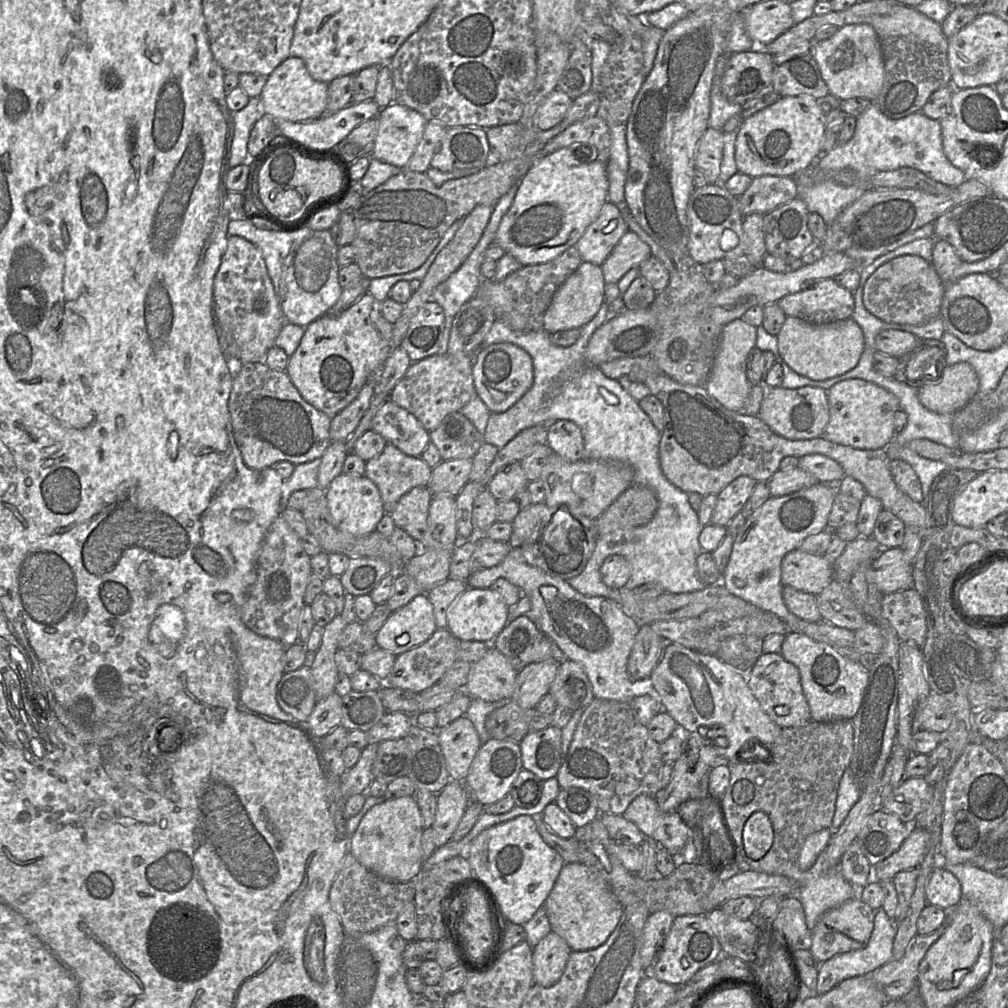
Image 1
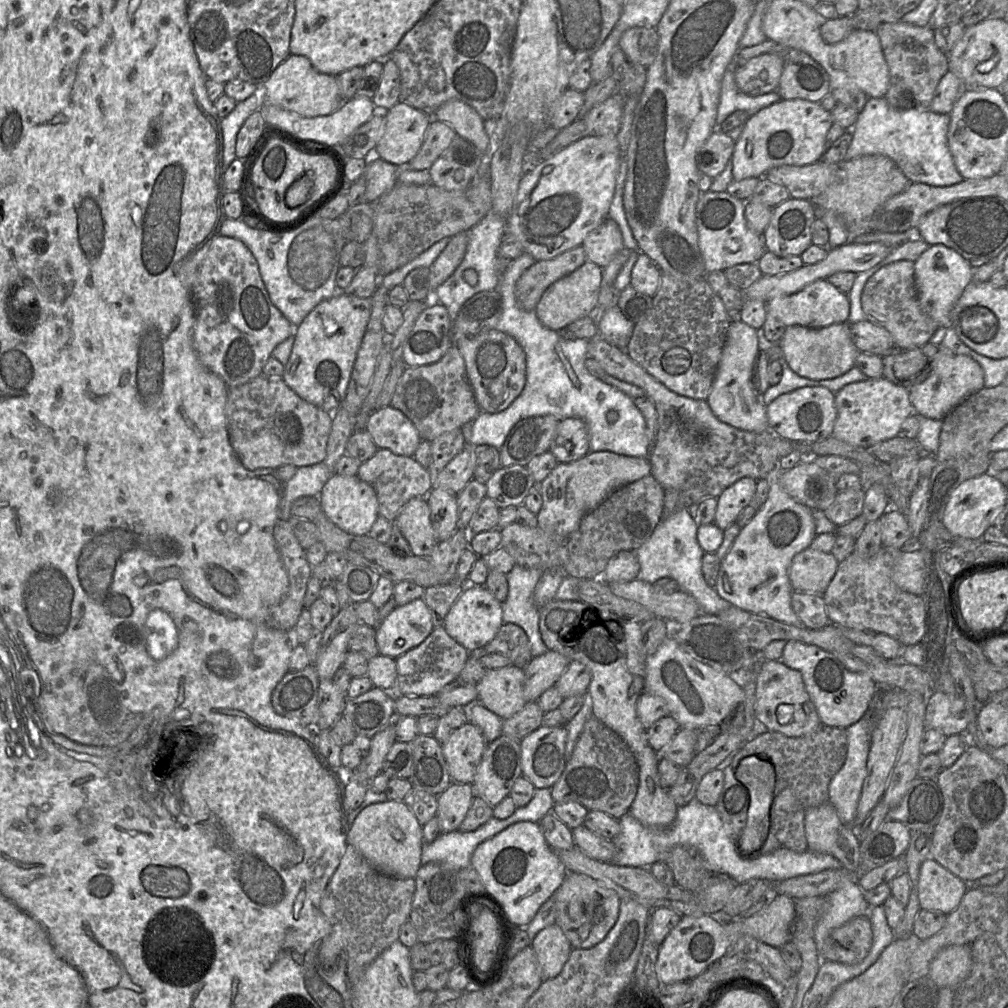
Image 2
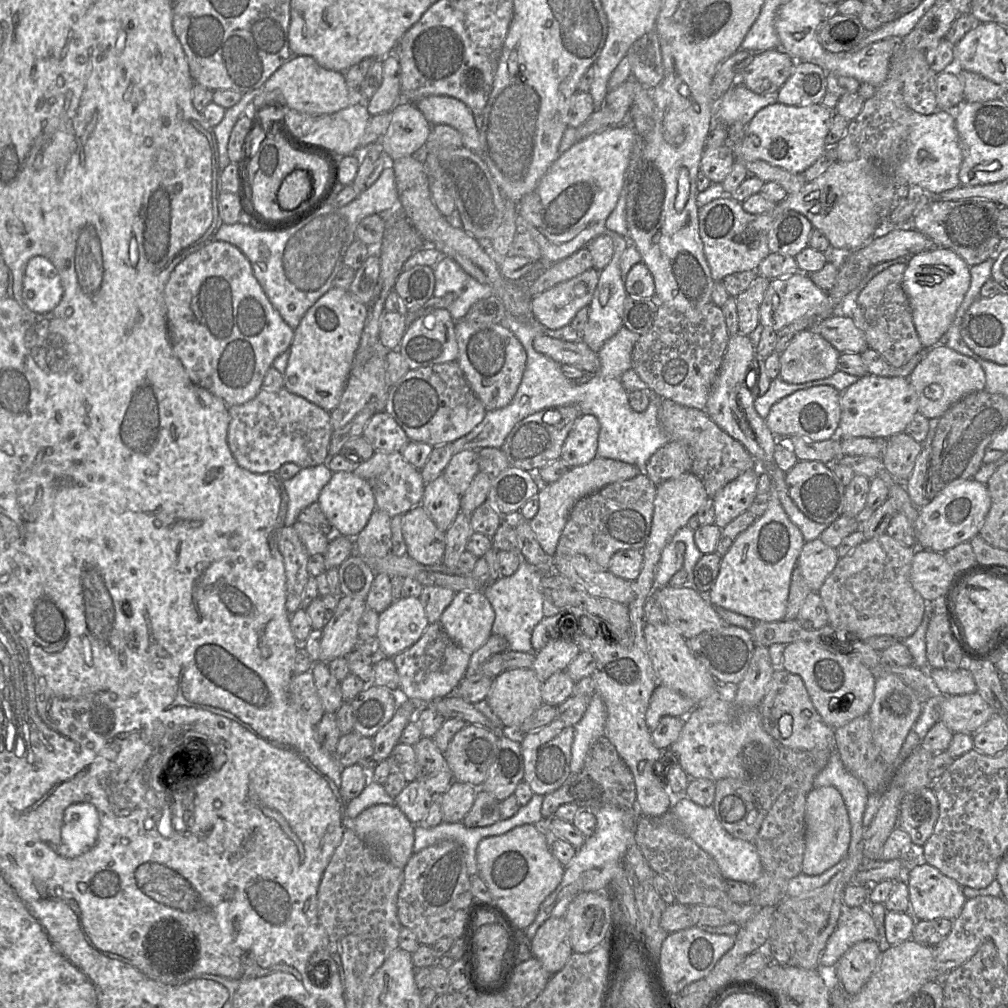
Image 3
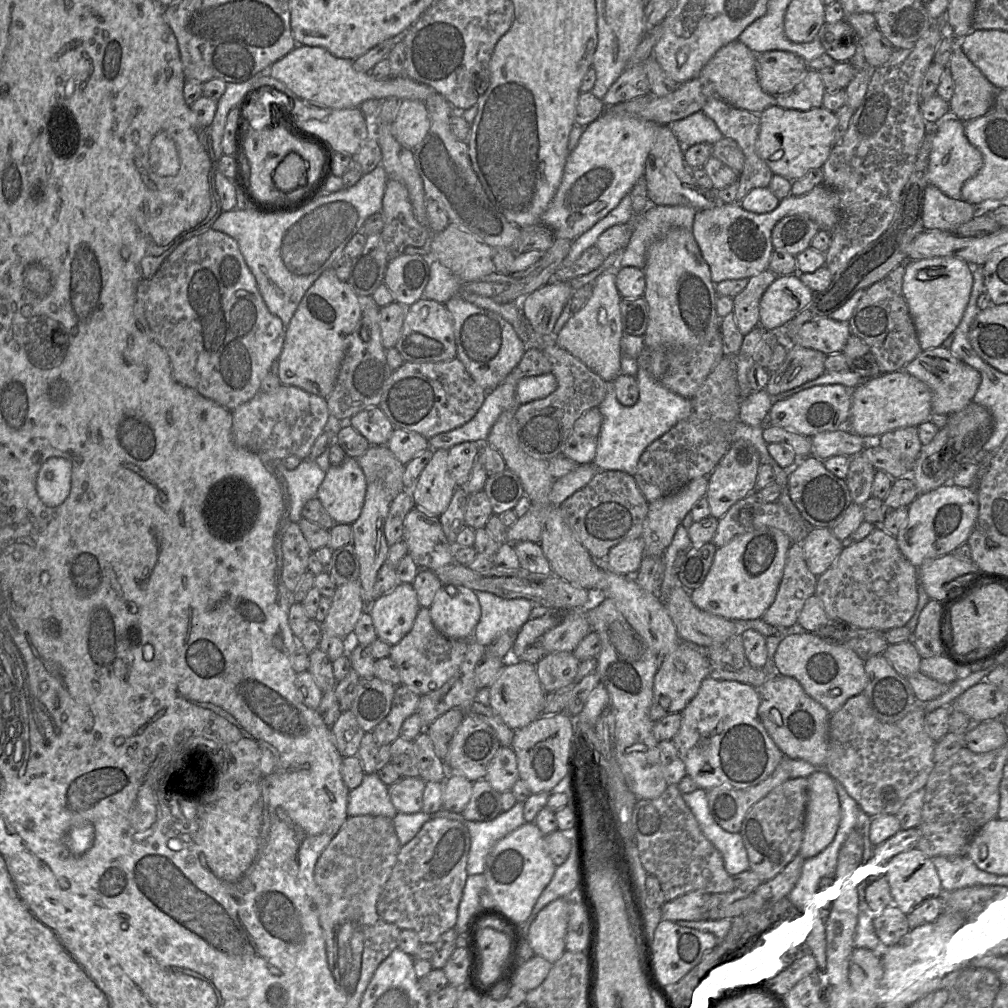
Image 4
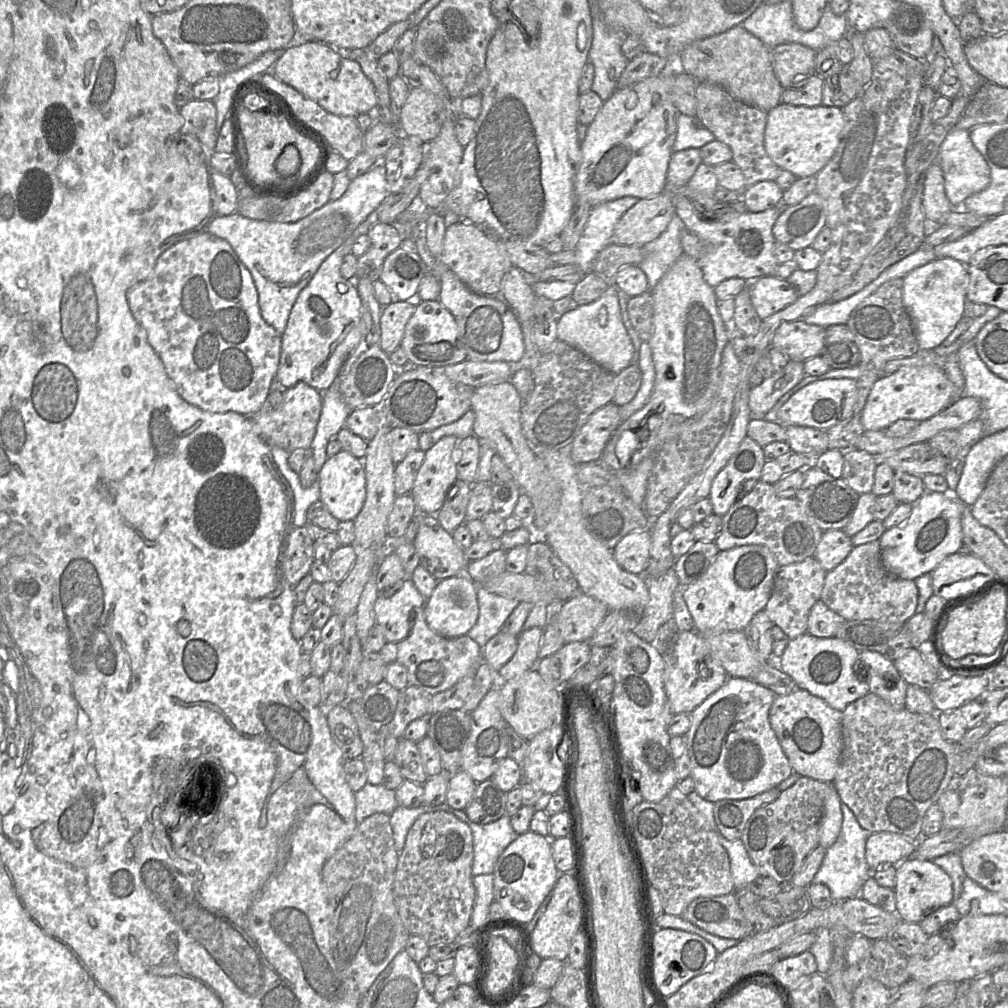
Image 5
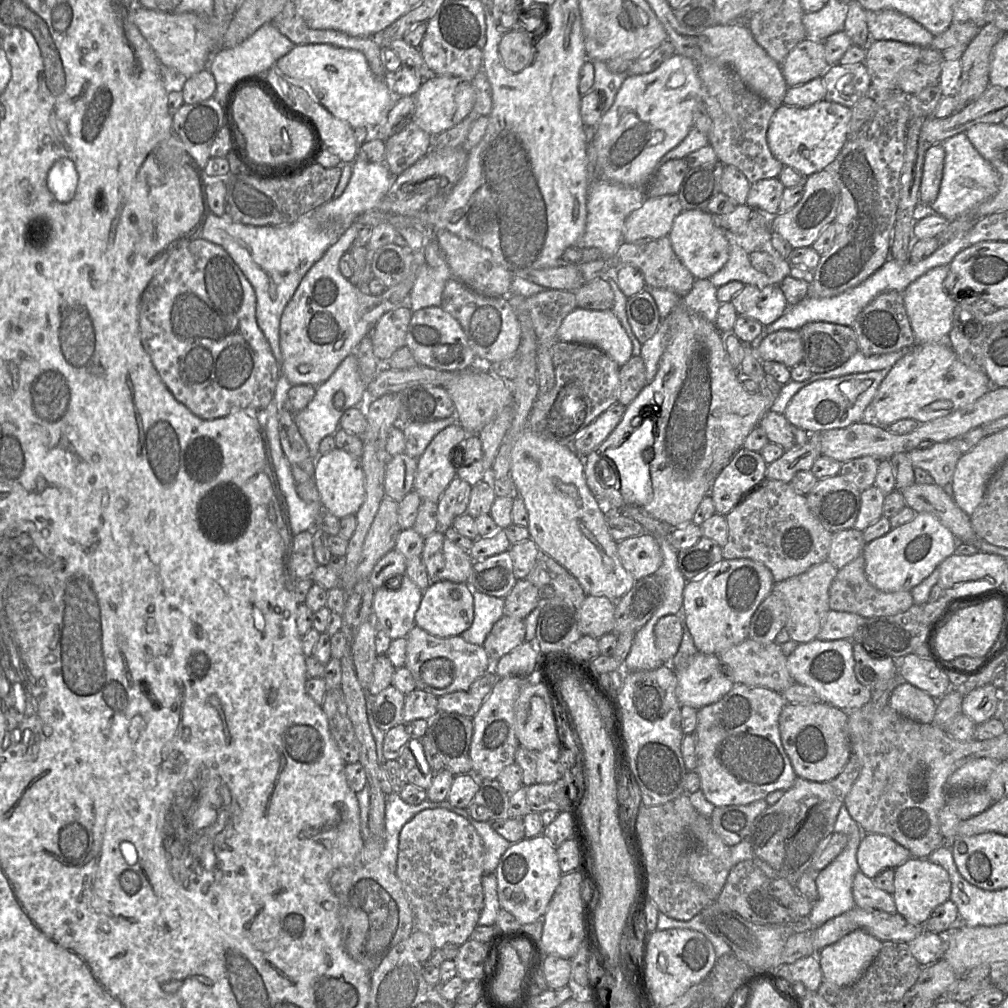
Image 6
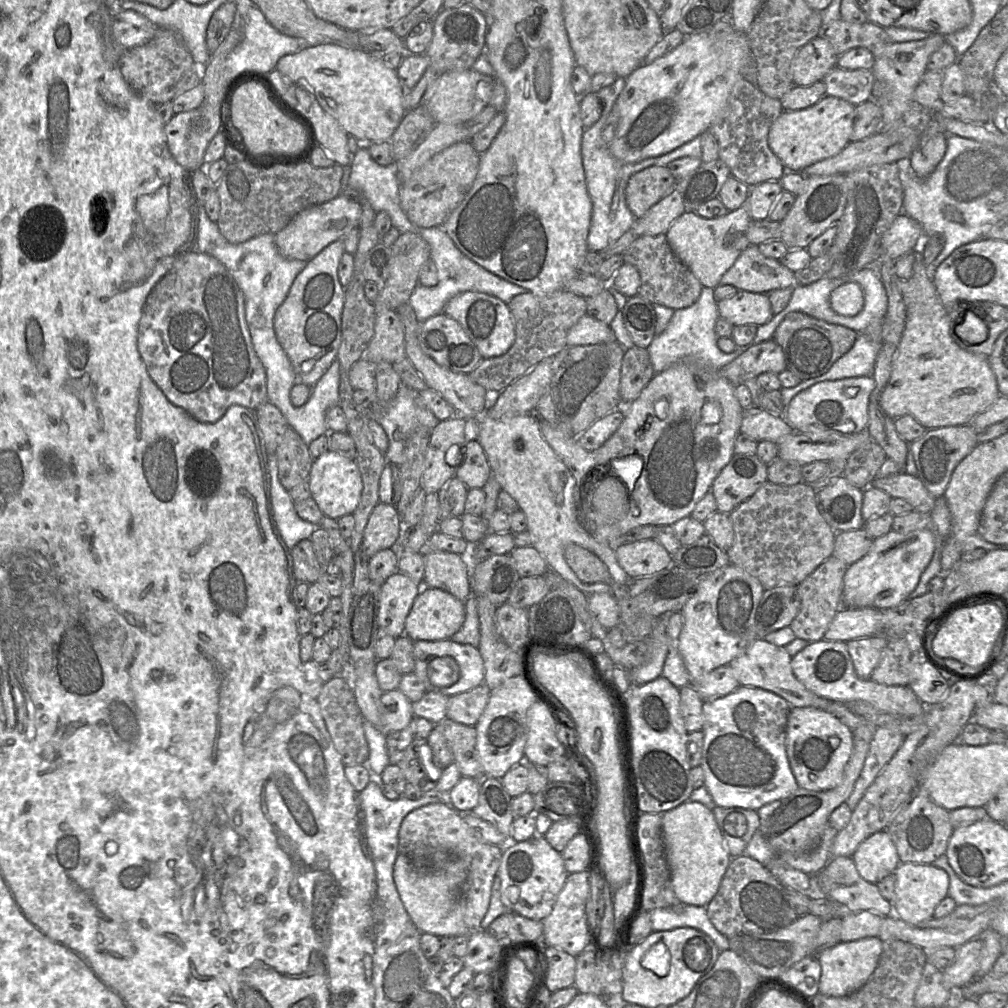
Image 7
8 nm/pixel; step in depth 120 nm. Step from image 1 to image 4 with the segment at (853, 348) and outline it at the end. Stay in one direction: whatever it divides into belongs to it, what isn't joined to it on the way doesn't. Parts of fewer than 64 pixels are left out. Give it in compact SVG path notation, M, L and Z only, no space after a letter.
M791 344L783 364L770 374L764 390L776 396L818 378L825 373L827 356L818 350Z

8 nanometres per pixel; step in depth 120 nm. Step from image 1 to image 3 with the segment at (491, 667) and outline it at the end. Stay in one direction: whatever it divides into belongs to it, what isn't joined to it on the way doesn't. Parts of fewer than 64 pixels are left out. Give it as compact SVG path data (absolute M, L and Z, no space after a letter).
M532 668L505 670L493 680L486 700L503 728L514 733L543 704L542 682Z

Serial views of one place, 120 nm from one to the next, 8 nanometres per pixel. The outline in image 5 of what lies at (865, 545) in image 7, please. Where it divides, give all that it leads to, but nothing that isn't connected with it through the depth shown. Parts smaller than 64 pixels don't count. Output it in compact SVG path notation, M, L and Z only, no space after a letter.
M843 529L826 530L816 547L814 558L828 572L839 565L853 547L851 537Z

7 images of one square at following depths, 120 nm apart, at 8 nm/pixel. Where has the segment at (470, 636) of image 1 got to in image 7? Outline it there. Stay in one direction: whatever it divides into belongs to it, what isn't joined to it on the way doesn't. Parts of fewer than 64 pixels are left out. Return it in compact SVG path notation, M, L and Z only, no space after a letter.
M422 586L406 618L404 634L412 641L446 640L464 620L464 602L444 590Z

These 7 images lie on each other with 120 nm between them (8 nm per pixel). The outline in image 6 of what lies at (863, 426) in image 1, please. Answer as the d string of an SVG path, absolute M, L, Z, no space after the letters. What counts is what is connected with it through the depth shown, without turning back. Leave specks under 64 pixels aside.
M916 343L889 370L881 382L871 403L872 418L876 425L888 427L901 419L914 419L921 423L946 416L964 408L991 390L991 382L983 370L975 370L966 366L957 356L953 348L946 343Z

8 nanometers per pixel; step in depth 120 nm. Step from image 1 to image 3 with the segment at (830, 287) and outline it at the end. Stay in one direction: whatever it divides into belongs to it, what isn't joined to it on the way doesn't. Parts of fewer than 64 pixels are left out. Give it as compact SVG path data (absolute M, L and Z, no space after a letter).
M798 271L786 277L771 279L760 305L760 324L768 326L777 332L803 317L825 319L833 315L832 301L827 293L811 280L809 275Z

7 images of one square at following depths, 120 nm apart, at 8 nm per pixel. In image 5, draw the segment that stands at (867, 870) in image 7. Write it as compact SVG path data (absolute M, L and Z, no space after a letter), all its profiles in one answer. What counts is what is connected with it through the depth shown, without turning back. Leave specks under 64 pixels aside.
M874 832L866 841L866 860L871 872L888 866L898 865L914 856L916 842L895 832Z

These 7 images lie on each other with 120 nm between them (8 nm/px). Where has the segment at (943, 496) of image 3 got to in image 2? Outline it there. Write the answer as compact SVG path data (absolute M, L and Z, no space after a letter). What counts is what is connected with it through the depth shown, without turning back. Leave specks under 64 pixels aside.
M984 473L961 483L952 491L942 517L942 523L953 535L968 539L982 536L1006 503L1006 486L993 475Z

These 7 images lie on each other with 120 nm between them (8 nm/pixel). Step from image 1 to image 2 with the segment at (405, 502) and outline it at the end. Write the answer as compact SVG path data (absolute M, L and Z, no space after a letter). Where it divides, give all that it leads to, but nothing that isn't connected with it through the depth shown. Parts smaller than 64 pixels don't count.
M415 497L399 511L393 522L408 541L411 554L429 557L436 545L436 538L426 497Z

